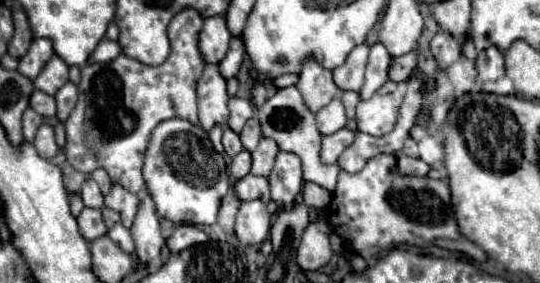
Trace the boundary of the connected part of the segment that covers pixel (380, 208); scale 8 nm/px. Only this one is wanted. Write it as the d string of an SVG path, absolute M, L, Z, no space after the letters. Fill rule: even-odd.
M381 155L369 159L359 173L339 171L327 221L329 227L343 239L343 243L347 243L363 259L371 259L393 245L409 243L419 247L437 245L449 251L459 251L473 261L487 261L485 251L459 233L447 183L429 177L393 175L389 171L393 163L393 155Z

